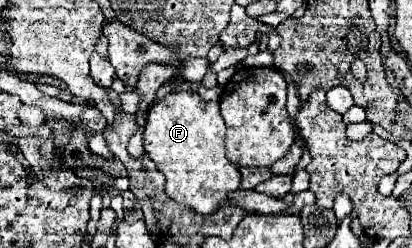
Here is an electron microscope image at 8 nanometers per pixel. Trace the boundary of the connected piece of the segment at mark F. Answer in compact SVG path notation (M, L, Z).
M173 91L165 95L161 101L157 101L147 113L143 147L149 159L165 175L165 193L173 201L183 203L201 215L211 215L213 211L217 211L227 201L227 193L239 189L241 185L239 169L231 165L231 161L225 155L225 123L219 113L219 103L207 103L197 93Z

